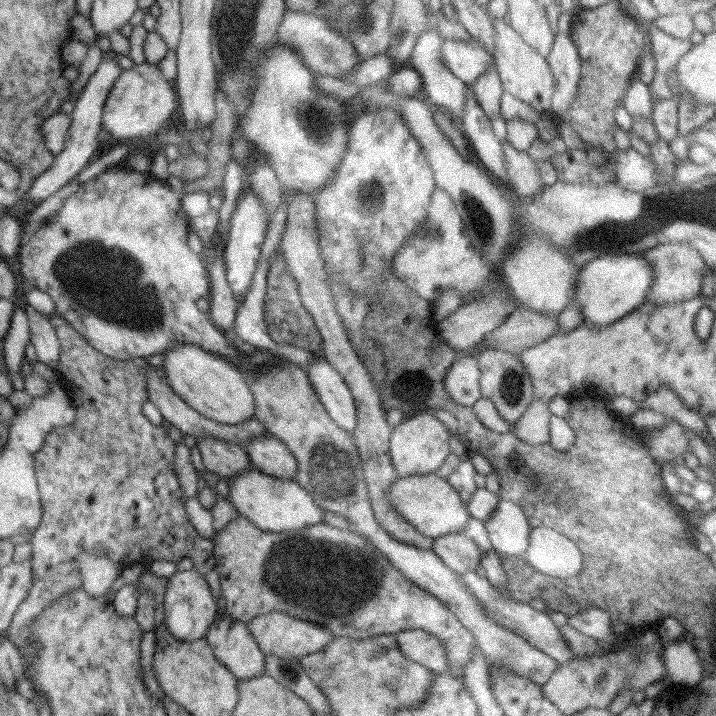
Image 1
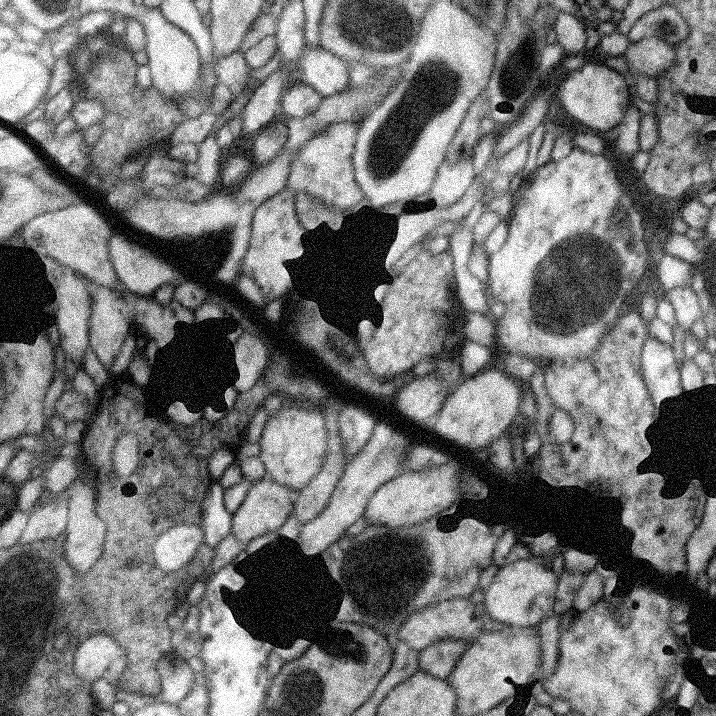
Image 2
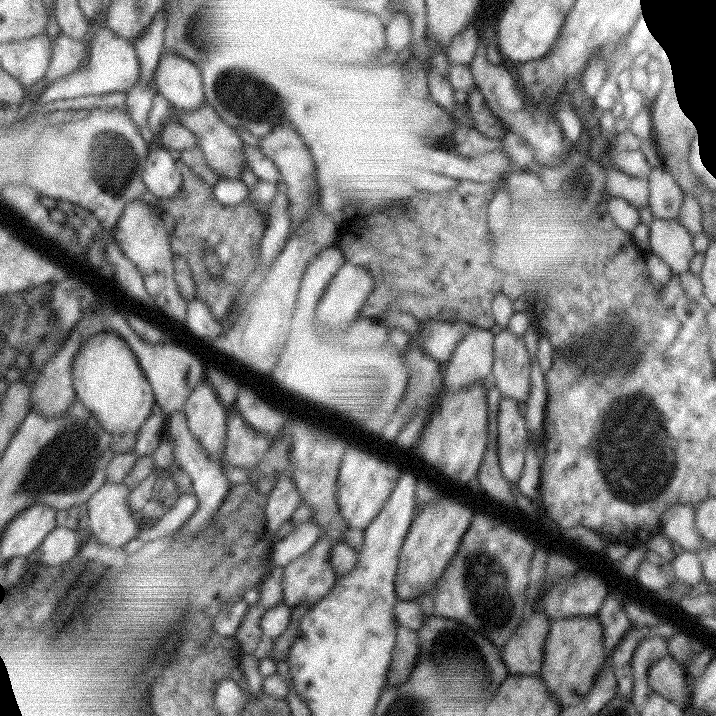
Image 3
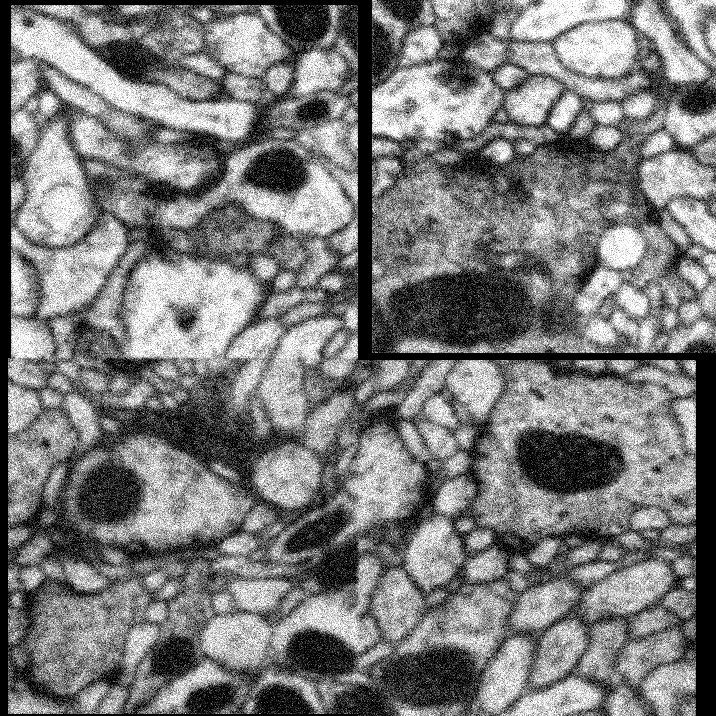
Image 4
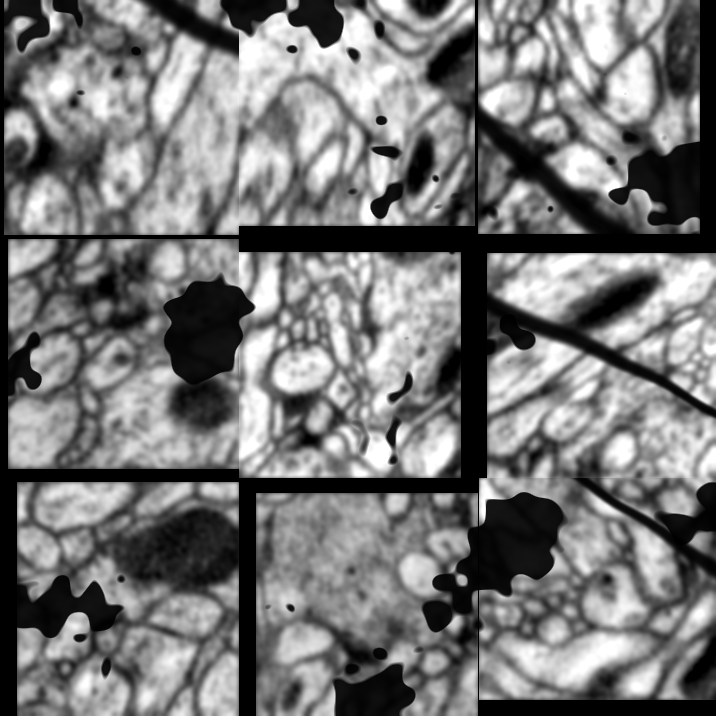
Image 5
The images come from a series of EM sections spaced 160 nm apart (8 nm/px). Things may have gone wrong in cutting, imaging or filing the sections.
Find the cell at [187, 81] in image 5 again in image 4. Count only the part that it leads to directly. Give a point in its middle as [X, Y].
[532, 709]

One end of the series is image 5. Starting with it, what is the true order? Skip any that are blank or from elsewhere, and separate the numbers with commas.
5, 1, 2, 4, 3

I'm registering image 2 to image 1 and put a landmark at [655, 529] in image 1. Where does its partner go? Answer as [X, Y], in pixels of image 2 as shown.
[82, 513]

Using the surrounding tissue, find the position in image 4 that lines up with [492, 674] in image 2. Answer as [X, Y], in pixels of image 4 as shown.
[358, 570]

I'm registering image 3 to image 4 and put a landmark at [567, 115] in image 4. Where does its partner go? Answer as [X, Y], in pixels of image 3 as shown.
[289, 539]

